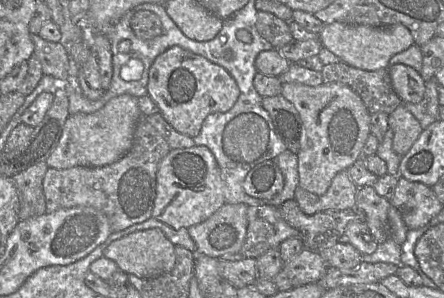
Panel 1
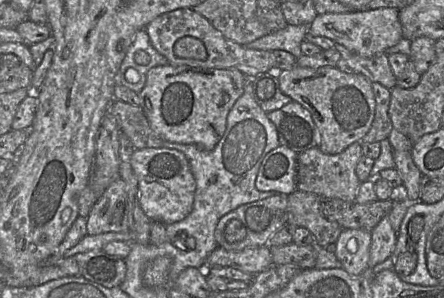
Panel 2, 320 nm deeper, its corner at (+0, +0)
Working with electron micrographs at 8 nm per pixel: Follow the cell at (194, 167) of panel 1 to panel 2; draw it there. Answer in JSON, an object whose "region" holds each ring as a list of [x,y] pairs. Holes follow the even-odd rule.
{"region":[[[165,147],[136,149],[130,162],[139,184],[139,203],[149,219],[171,224],[191,213],[196,181],[182,152]]]}

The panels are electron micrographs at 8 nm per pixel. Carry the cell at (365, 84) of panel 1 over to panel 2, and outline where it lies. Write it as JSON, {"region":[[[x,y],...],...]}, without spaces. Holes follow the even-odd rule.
{"region":[[[386,53],[373,57],[362,57],[353,54],[349,58],[341,58],[336,67],[345,73],[362,74],[372,83],[378,82],[388,89],[392,89],[397,84],[397,78],[393,74]]]}

